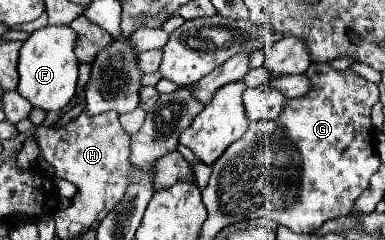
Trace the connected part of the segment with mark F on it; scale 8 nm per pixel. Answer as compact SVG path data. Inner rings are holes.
M48 25L44 29L34 31L20 49L18 59L18 93L24 95L32 103L32 107L40 107L44 111L60 111L66 107L76 93L78 79L78 59L74 55L76 33L68 25Z

